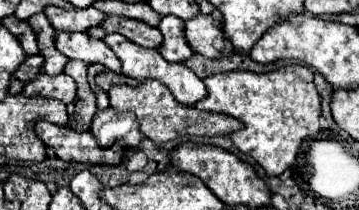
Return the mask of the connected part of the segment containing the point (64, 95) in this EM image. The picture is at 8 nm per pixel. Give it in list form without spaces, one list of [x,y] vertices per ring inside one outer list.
[[[40,73],[34,81],[30,81],[24,87],[24,95],[26,97],[58,99],[58,101],[64,101],[68,105],[76,97],[76,85],[74,85],[74,79],[68,77],[66,73],[62,73],[58,77],[48,77],[46,73]]]

